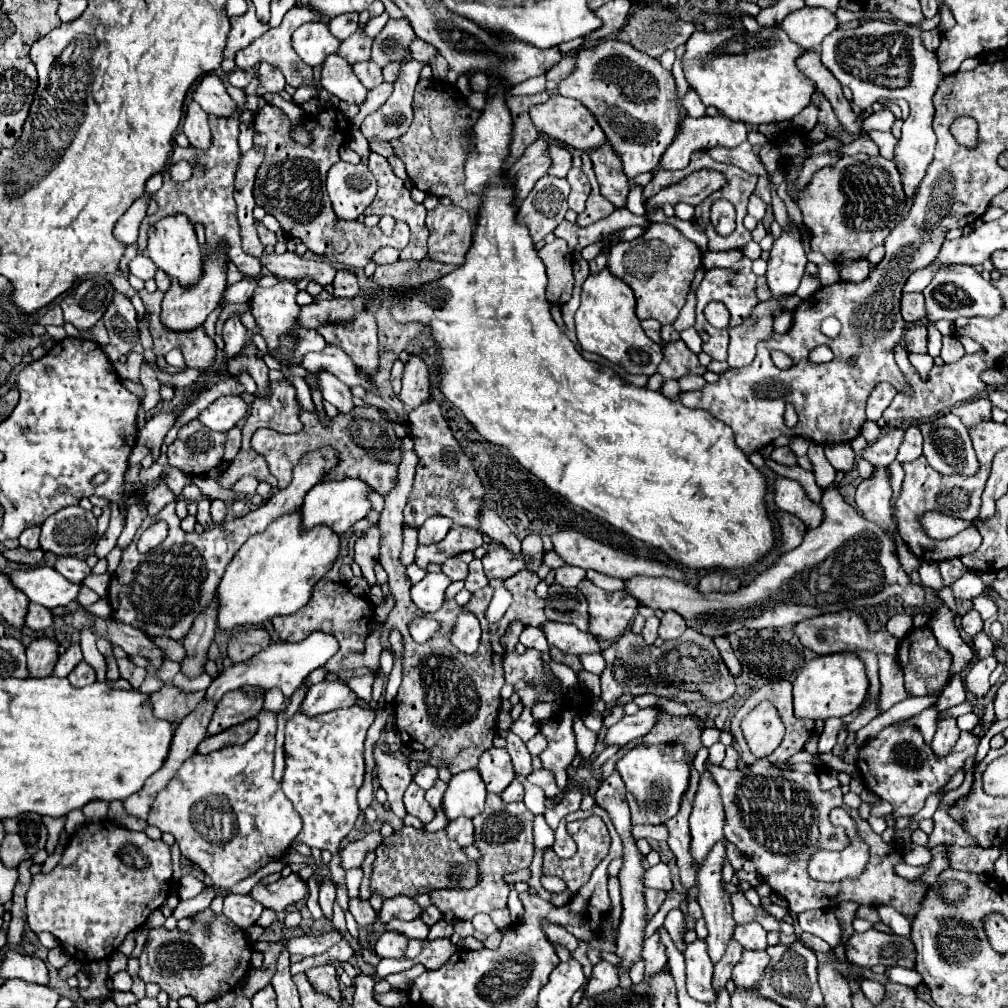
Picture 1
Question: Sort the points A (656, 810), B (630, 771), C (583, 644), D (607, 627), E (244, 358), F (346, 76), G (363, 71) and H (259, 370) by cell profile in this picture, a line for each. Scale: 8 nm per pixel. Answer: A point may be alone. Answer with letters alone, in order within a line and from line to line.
A B
C
D
E H
F
G

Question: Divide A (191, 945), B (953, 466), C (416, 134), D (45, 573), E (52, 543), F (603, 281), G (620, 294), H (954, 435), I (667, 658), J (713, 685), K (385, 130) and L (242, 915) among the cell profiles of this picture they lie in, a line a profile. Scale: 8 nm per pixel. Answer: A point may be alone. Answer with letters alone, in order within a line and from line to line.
A
B H
C
D
E
F G
I J
K
L

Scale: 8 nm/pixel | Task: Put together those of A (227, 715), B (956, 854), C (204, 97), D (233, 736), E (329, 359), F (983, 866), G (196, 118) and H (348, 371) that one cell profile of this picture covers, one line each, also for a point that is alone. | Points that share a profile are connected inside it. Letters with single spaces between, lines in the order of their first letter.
A
B F
C
D
E H
G

